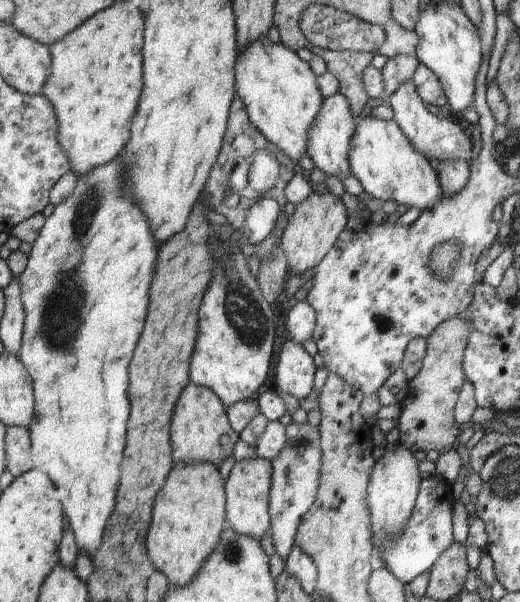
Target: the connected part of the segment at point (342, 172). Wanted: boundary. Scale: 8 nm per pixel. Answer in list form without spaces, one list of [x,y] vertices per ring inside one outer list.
[[[335,93],[325,98],[320,113],[317,113],[317,119],[313,121],[313,127],[309,131],[307,157],[311,158],[316,168],[323,171],[327,177],[335,177],[342,182],[352,173],[349,165],[349,147],[351,147],[353,133],[357,131],[356,118],[346,97],[341,93]]]

